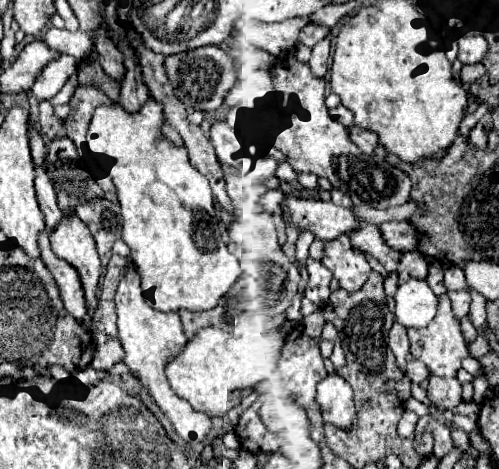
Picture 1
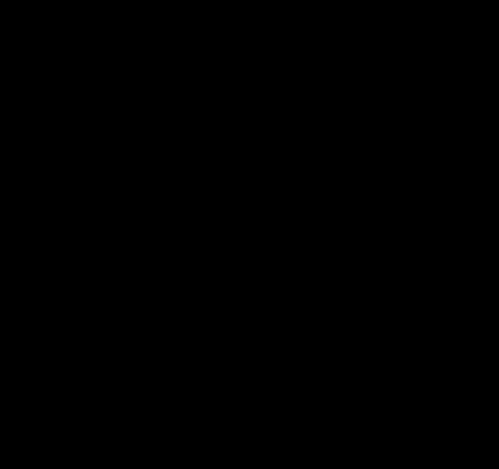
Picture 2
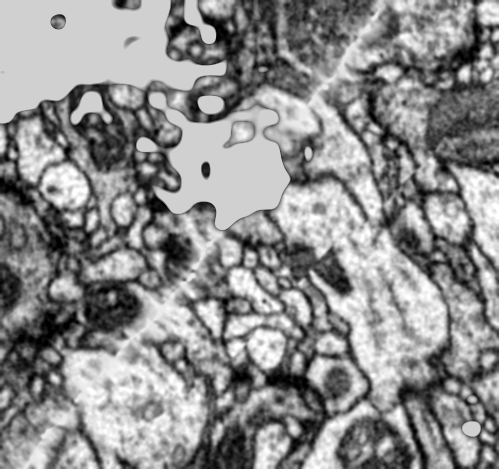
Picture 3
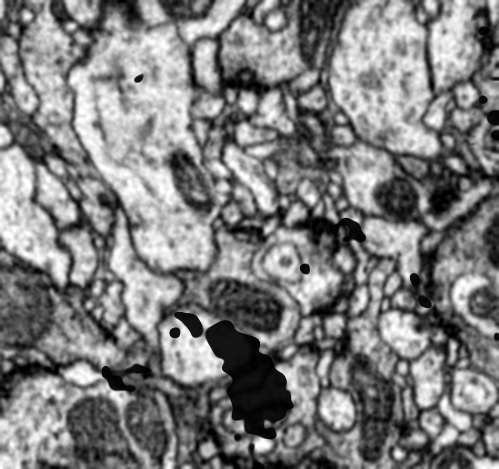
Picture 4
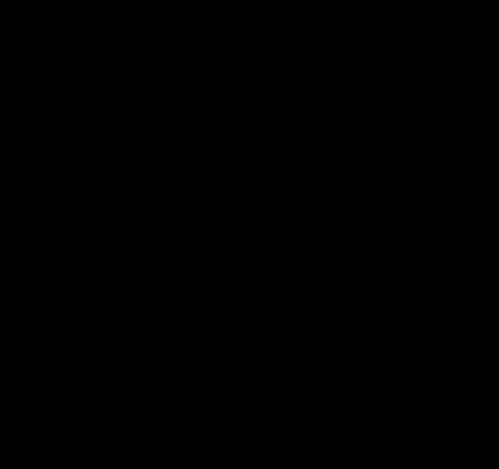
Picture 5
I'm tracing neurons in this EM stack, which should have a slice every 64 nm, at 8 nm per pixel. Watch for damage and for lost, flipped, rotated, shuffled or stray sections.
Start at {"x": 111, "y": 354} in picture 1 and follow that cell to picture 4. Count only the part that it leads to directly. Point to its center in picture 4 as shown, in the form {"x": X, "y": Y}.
{"x": 126, "y": 337}

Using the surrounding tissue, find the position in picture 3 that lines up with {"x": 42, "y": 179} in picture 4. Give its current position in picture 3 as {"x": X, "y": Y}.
{"x": 474, "y": 246}

